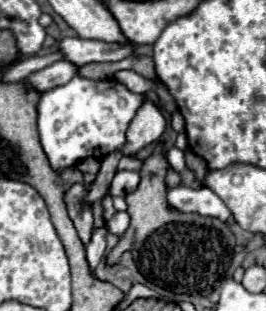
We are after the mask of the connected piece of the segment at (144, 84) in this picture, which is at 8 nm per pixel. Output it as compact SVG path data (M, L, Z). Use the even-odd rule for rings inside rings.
M128 69L126 71L116 71L114 73L114 79L120 81L120 83L124 83L134 93L146 93L148 89L152 89L152 81L144 79L136 71L128 71Z

